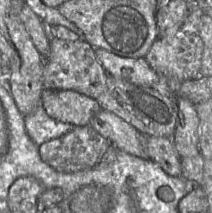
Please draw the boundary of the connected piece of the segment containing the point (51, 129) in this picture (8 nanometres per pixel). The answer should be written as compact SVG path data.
M40 103L25 117L26 132L38 146L66 134L73 127L69 123L51 118Z

